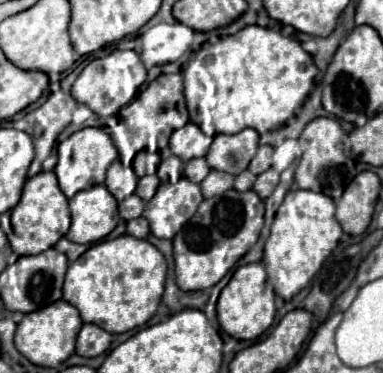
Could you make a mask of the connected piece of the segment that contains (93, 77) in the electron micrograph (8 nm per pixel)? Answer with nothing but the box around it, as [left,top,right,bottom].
[72,49,146,117]

